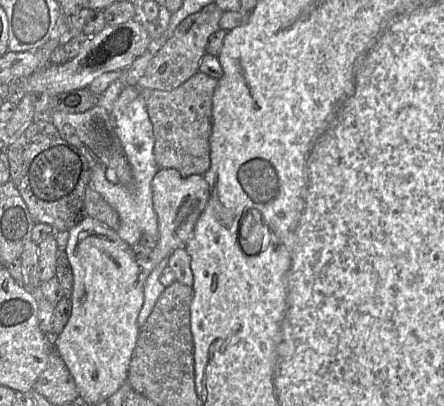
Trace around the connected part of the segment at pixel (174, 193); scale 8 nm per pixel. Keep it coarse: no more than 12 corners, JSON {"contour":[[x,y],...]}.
{"contour":[[160,169],[151,187],[159,239],[152,271],[185,248],[210,197],[204,175]]}

